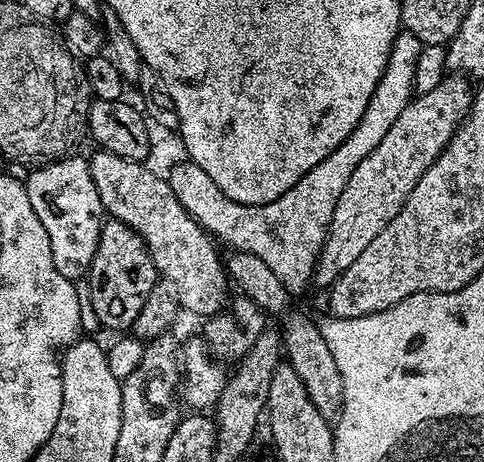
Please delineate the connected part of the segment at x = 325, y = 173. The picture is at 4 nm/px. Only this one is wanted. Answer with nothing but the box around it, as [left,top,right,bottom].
[168,30,424,294]

